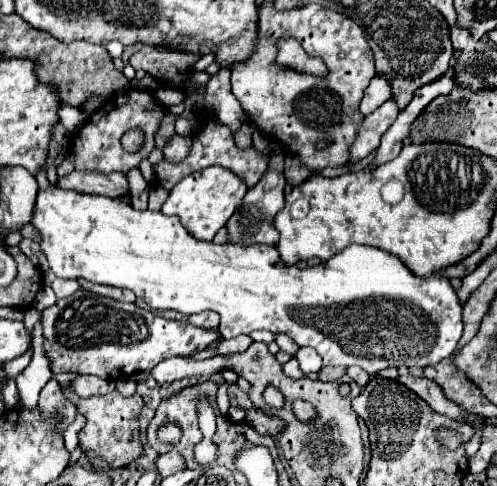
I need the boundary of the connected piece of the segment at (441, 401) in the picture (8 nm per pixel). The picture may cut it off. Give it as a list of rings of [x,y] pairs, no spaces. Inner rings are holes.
[[[399,375],[395,381],[401,383],[401,385],[405,385],[407,389],[413,389],[413,391],[415,391],[425,403],[429,403],[437,413],[443,413],[443,415],[447,415],[447,417],[451,417],[451,419],[461,417],[461,415],[467,415],[467,417],[475,419],[473,415],[469,415],[467,411],[463,411],[457,403],[449,401],[449,399],[443,395],[441,387],[437,387],[437,383],[433,383],[433,381],[425,379],[425,377],[413,377],[413,375],[403,375],[403,377],[401,377],[401,375]]]

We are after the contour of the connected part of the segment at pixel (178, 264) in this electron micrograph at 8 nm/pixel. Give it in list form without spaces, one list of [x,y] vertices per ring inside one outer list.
[[[57,185],[39,189],[31,225],[39,231],[39,247],[51,271],[61,279],[85,279],[99,285],[131,289],[151,309],[173,309],[183,315],[215,311],[221,315],[223,339],[249,335],[255,329],[285,333],[293,337],[299,347],[313,347],[323,357],[323,365],[357,365],[369,375],[401,365],[429,367],[447,359],[463,333],[461,305],[455,289],[445,277],[431,275],[421,279],[395,255],[375,247],[349,245],[327,263],[301,271],[295,265],[285,267],[275,247],[197,241],[185,231],[177,217],[137,211],[121,199],[79,193]]]

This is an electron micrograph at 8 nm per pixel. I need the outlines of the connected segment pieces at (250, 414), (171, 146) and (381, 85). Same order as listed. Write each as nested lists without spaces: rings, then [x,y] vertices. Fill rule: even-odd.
[[[252,407],[246,410],[246,421],[262,436],[269,435],[277,441],[279,431],[285,429],[285,421],[277,419],[261,409]]]
[[[173,135],[169,139],[169,143],[163,147],[163,155],[169,161],[181,161],[187,157],[191,149],[191,137],[181,137],[181,135]]]
[[[375,77],[369,87],[365,89],[365,95],[361,99],[359,111],[363,117],[367,117],[369,113],[373,113],[379,105],[383,105],[387,99],[391,97],[391,87],[389,81],[385,77]]]

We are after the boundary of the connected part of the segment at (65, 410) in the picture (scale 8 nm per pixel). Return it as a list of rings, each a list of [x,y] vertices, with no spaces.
[[[55,377],[41,389],[39,409],[41,409],[41,413],[43,413],[49,421],[55,419],[55,417],[53,417],[55,411],[59,411],[59,413],[63,415],[61,425],[59,425],[59,431],[61,431],[61,433],[65,431],[65,427],[69,427],[69,423],[75,419],[75,413],[77,413],[77,409],[73,407],[73,403],[69,403],[69,399],[63,397],[63,391],[61,391],[61,387],[59,387],[59,383],[57,383]]]

